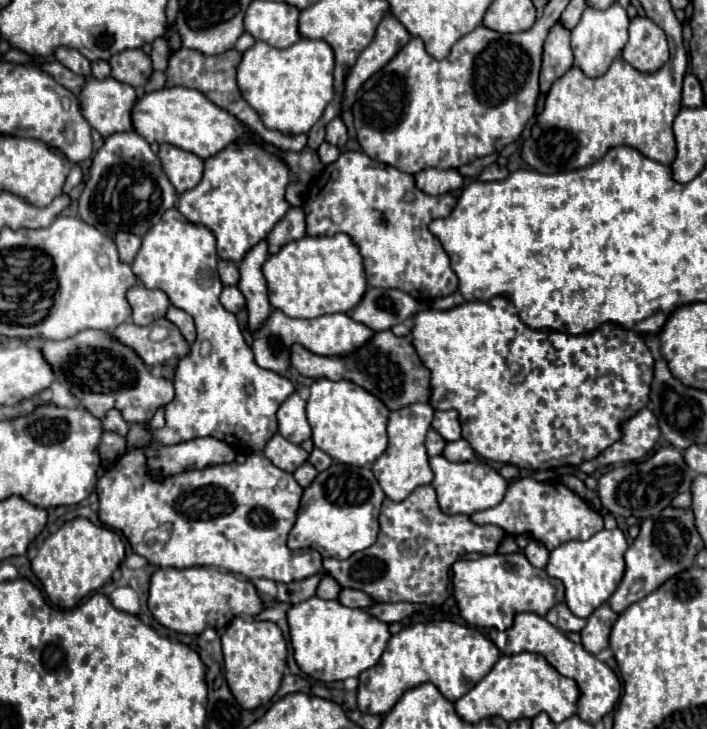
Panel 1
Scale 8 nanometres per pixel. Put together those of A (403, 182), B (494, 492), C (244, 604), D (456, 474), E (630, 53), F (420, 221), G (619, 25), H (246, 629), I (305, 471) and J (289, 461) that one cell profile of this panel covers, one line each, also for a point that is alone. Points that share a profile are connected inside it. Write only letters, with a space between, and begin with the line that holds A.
A F
B D
C
E
G
H
I
J

